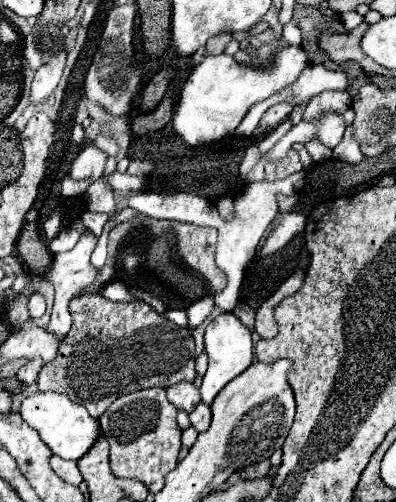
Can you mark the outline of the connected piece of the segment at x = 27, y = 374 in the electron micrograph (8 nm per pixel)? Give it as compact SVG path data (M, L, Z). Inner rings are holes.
M34 358L34 360L30 360L24 368L20 368L20 370L18 370L16 378L18 378L22 384L30 386L30 384L34 384L34 382L36 382L40 368L42 368L42 360L40 360L40 358Z

